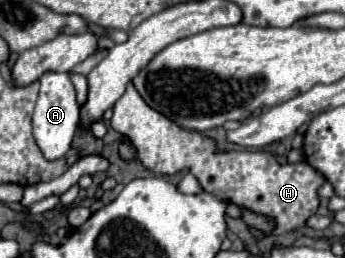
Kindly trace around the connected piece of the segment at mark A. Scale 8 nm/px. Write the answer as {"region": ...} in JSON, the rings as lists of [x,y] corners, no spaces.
{"region":[[[45,72],[39,78],[39,84],[41,84],[39,98],[35,104],[33,118],[31,118],[33,120],[33,136],[35,136],[35,142],[41,148],[43,156],[47,160],[57,160],[57,158],[65,156],[65,152],[71,148],[75,128],[81,120],[79,106],[75,100],[75,88],[67,74],[57,74],[57,72]]]}

